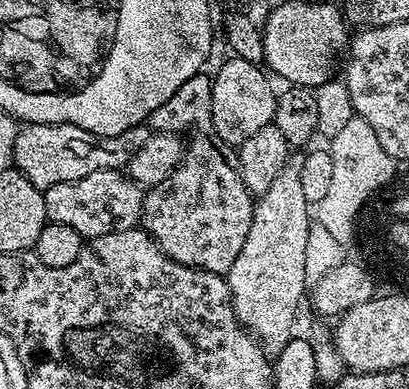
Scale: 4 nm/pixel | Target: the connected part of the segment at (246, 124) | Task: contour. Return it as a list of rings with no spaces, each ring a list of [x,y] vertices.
[[[235,57],[227,58],[219,65],[218,72],[212,75],[210,120],[214,131],[225,143],[241,145],[252,137],[252,133],[273,124],[278,97],[276,87],[270,84],[271,76],[259,64]]]

